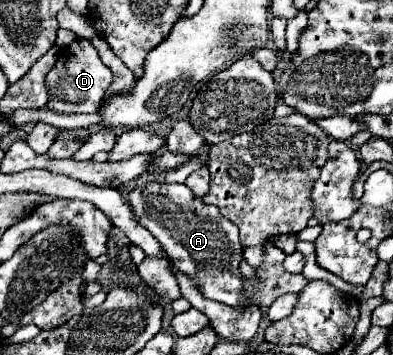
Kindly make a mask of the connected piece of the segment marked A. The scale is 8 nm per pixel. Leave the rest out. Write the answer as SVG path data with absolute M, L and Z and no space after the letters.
M157 180L135 186L125 200L131 206L135 220L159 240L173 266L189 274L193 282L201 286L205 298L241 308L245 290L243 276L239 272L239 264L243 260L239 228L231 220L223 218L217 206L205 204L203 198L195 196L183 184L161 184Z

